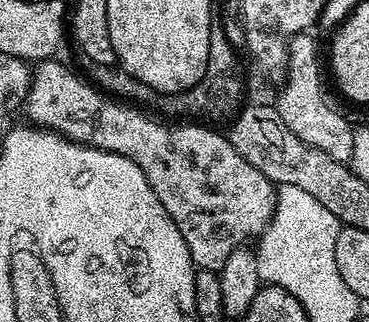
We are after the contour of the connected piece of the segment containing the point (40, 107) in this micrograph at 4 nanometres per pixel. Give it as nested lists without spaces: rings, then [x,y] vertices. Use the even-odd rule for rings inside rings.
[[[66,67],[59,69],[58,76],[56,76],[51,83],[46,83],[46,75],[44,72],[35,70],[30,80],[30,88],[24,93],[24,100],[25,99],[26,115],[30,118],[27,120],[33,121],[43,128],[53,129],[55,132],[65,135],[67,139],[75,143],[84,143],[91,147],[98,147],[101,151],[111,151],[117,155],[123,155],[124,157],[128,157],[136,165],[140,165],[144,179],[150,182],[150,187],[154,190],[155,197],[158,198],[157,206],[161,208],[161,210],[166,211],[170,220],[180,229],[180,233],[186,242],[189,262],[193,264],[193,266],[195,263],[195,268],[221,269],[227,257],[241,244],[238,242],[240,242],[245,235],[254,235],[253,237],[261,236],[262,232],[266,230],[266,226],[270,223],[270,218],[274,215],[275,184],[271,183],[268,177],[264,177],[264,173],[260,173],[252,165],[248,165],[248,161],[244,161],[244,157],[240,157],[240,153],[236,153],[236,149],[230,144],[230,140],[225,134],[217,135],[216,132],[209,131],[209,129],[214,130],[209,126],[199,125],[194,121],[186,121],[190,123],[157,123],[152,116],[146,115],[150,113],[147,113],[143,108],[137,105],[131,105],[126,101],[119,101],[105,93],[99,94],[89,78],[82,76],[81,79],[76,72],[69,71]]]

